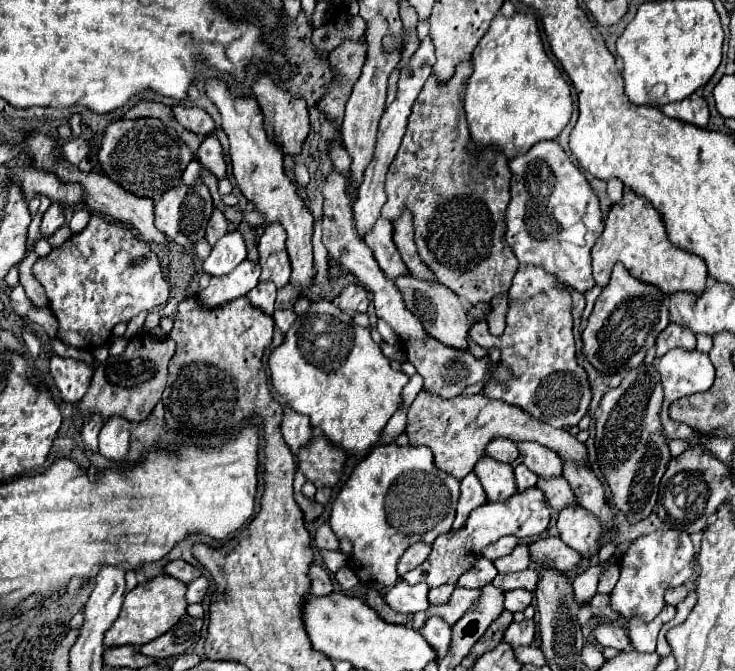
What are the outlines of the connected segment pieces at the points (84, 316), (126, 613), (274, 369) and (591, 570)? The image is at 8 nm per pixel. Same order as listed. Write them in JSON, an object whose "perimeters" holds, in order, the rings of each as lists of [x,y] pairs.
{"perimeters":[[[[92,215],[82,233],[72,235],[62,247],[40,257],[32,271],[46,289],[50,309],[58,319],[58,339],[78,349],[108,343],[114,325],[128,323],[140,311],[152,311],[168,301],[170,287],[150,245],[102,215]]],[[[158,575],[152,581],[136,585],[132,591],[126,593],[118,619],[104,633],[104,645],[106,647],[116,647],[116,645],[142,647],[152,639],[164,635],[186,613],[184,593],[186,593],[186,585],[170,575]]],[[[314,301],[304,315],[296,319],[290,331],[284,337],[284,343],[276,347],[268,361],[272,385],[278,393],[288,397],[288,403],[294,411],[310,417],[310,425],[324,431],[328,441],[340,447],[348,457],[364,457],[380,439],[388,419],[402,407],[402,389],[410,381],[402,371],[390,367],[386,359],[372,341],[370,331],[356,325],[348,313],[344,313],[332,301]]],[[[594,563],[584,573],[574,577],[574,581],[572,581],[572,597],[574,597],[574,601],[578,605],[586,605],[594,597],[600,573],[602,573],[602,563]]]]}

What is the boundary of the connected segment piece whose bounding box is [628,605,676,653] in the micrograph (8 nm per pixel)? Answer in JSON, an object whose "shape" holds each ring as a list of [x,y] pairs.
{"shape":[[[666,605],[664,611],[660,611],[660,615],[650,621],[650,623],[644,623],[640,619],[634,619],[630,621],[628,625],[628,637],[634,645],[636,651],[640,653],[654,653],[656,651],[656,637],[658,637],[658,631],[662,629],[664,623],[668,623],[672,617],[676,615],[676,607],[672,605]]]}

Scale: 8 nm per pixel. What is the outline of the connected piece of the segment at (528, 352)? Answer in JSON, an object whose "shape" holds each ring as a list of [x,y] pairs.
{"shape":[[[520,265],[508,297],[510,309],[506,315],[506,329],[500,337],[490,335],[484,323],[476,323],[470,329],[472,339],[480,347],[500,347],[502,363],[508,365],[514,373],[512,381],[488,383],[484,393],[488,393],[492,399],[518,405],[552,427],[578,425],[578,421],[588,413],[592,393],[586,371],[576,363],[570,291],[560,289],[556,277],[544,269],[534,265]]]}

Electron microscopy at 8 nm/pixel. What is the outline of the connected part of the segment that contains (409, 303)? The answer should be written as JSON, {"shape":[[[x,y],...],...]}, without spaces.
{"shape":[[[406,273],[404,277],[396,277],[394,285],[400,289],[406,307],[424,323],[424,329],[428,331],[428,335],[432,335],[434,339],[456,347],[456,349],[466,349],[466,335],[470,329],[470,319],[466,315],[466,309],[460,301],[460,297],[456,297],[456,293],[452,293],[448,287],[444,287],[438,281],[424,281],[424,279],[416,279],[410,273]]]}

